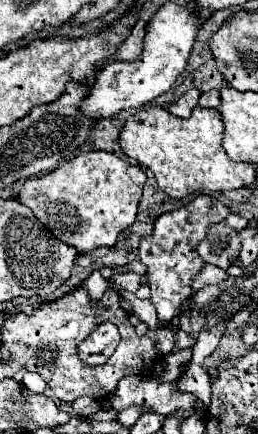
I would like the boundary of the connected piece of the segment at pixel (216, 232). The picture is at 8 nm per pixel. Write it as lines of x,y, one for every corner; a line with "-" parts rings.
224,222
212,224
207,230
206,240
198,244
198,254
206,264
228,268
240,258
241,241
234,229

